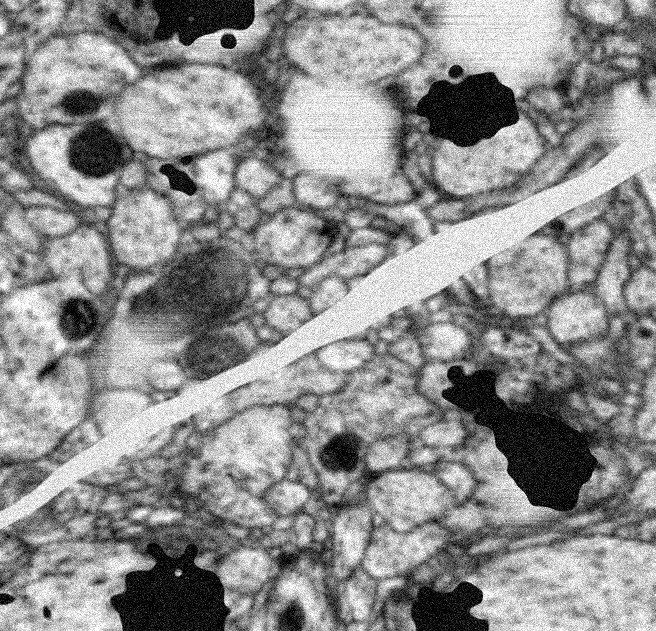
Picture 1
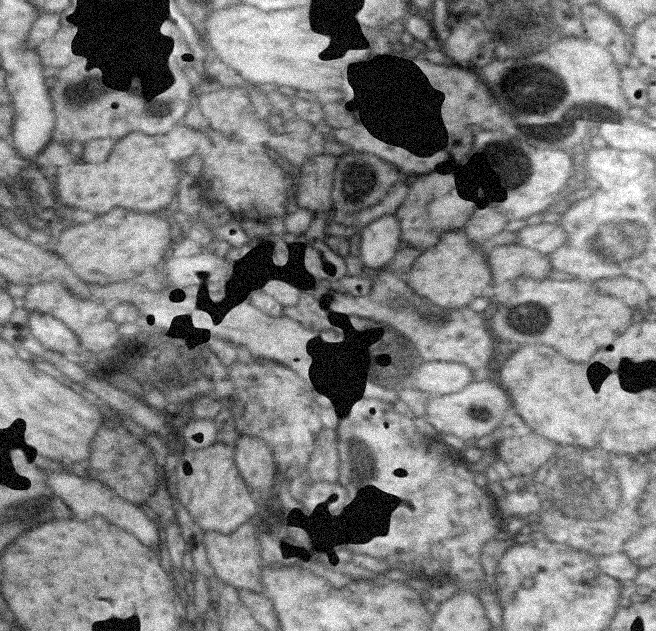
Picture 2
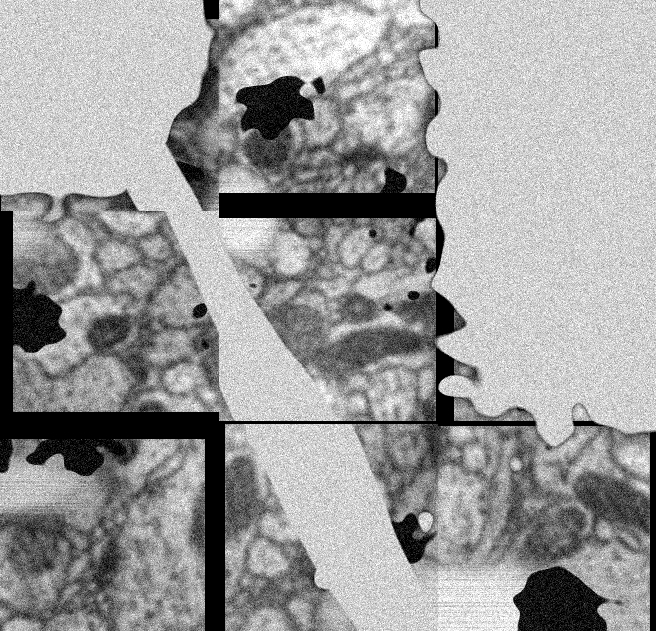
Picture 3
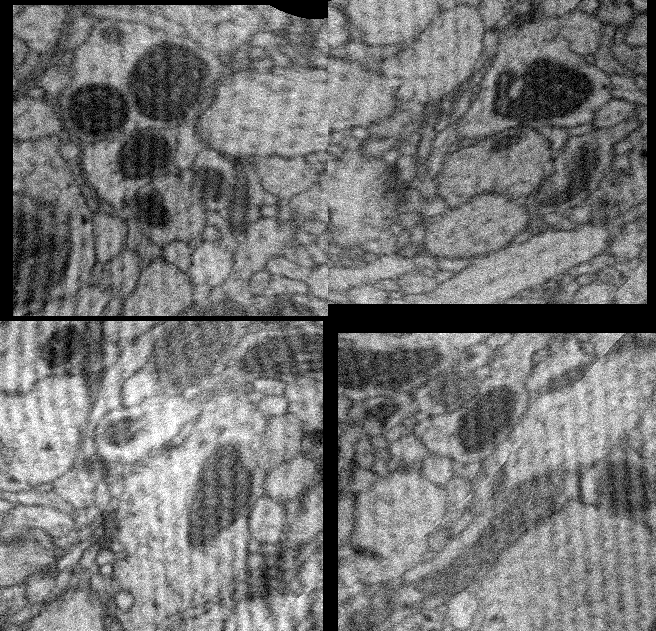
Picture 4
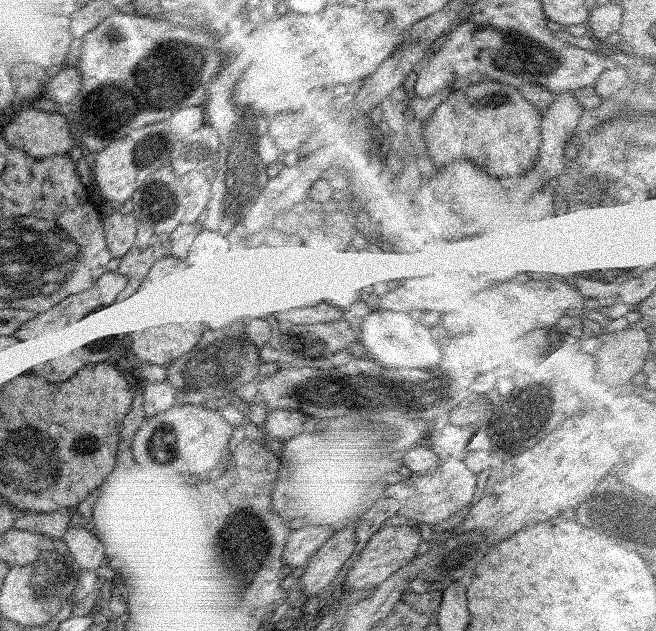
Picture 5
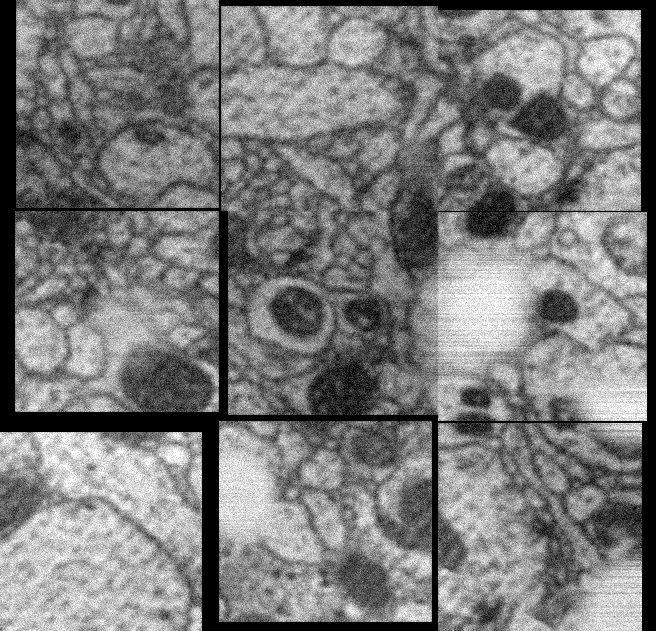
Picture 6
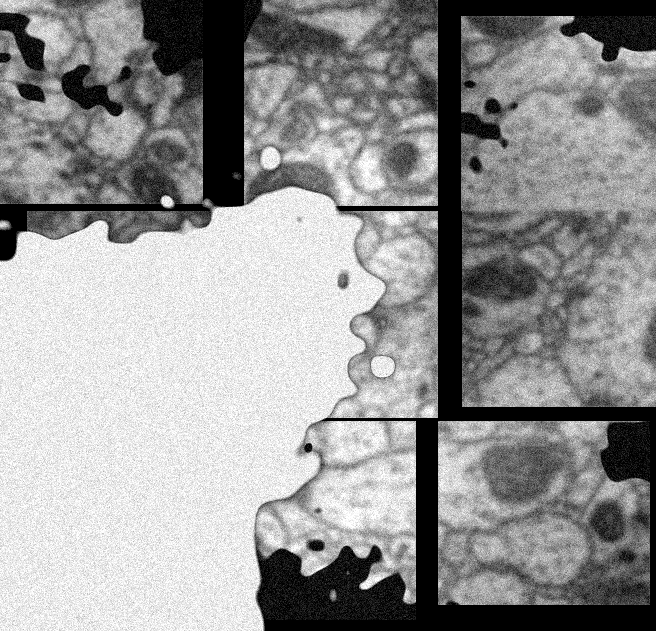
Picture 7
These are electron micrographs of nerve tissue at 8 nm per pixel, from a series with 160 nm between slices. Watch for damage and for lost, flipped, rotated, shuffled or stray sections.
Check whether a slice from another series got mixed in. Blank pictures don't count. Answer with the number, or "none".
none

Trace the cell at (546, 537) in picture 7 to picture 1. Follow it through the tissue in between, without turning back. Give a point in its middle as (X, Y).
(486, 147)

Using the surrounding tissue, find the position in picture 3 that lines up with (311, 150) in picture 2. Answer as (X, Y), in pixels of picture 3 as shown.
(332, 102)

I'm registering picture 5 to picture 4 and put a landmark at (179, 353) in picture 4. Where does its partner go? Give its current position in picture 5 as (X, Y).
(202, 375)

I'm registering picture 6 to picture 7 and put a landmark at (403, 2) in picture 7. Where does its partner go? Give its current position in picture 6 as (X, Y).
(88, 221)

